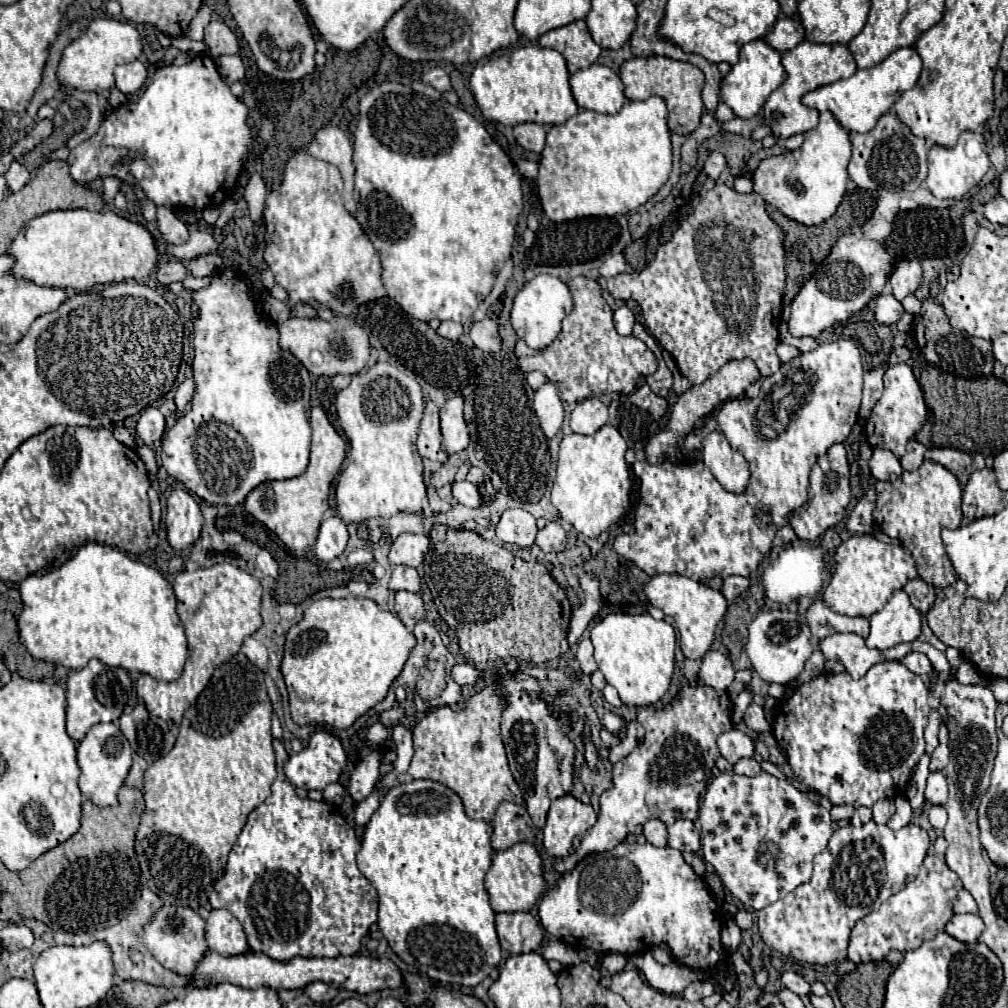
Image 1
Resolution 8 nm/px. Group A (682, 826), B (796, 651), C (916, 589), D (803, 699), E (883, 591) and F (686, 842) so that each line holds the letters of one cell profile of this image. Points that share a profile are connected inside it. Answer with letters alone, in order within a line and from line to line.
A F
B
C
D
E

